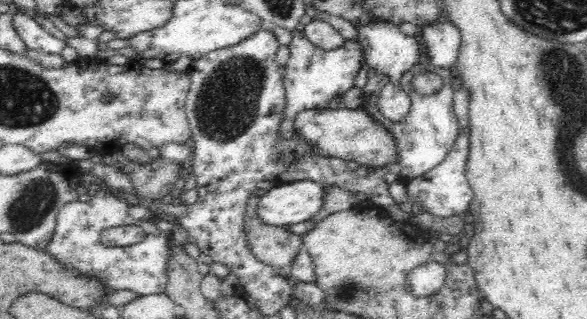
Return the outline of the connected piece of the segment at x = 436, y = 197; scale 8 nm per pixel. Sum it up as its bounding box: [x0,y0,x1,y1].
[406,127,473,217]

